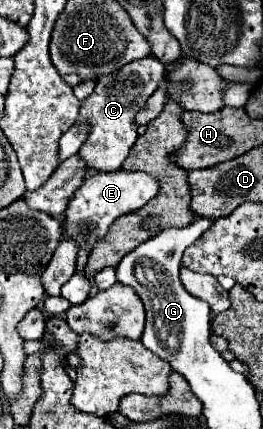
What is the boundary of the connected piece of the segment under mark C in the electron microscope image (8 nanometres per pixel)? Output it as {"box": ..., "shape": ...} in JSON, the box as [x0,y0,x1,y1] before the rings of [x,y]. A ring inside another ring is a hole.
{"box":[78,55,166,173],"shape":[[[150,55],[140,61],[132,61],[132,63],[124,65],[120,71],[116,71],[112,75],[104,75],[104,77],[100,77],[100,81],[96,81],[96,89],[82,103],[80,117],[78,117],[78,123],[90,121],[90,125],[92,125],[88,139],[84,141],[84,145],[78,151],[90,169],[110,173],[110,171],[118,171],[122,167],[124,159],[128,157],[130,147],[138,139],[134,115],[144,107],[146,99],[158,89],[160,81],[164,79],[164,71],[166,71],[164,63]]]}

